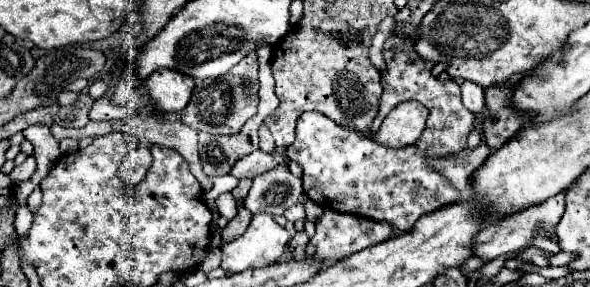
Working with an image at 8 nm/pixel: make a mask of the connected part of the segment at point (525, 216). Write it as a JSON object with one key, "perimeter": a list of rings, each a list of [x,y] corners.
{"perimeter":[[[559,193],[559,195],[547,199],[547,201],[541,203],[541,205],[535,205],[535,207],[529,207],[529,209],[519,211],[519,213],[515,213],[515,215],[509,215],[509,217],[501,219],[499,223],[487,223],[487,227],[485,227],[483,231],[479,231],[479,235],[475,235],[475,257],[479,257],[479,259],[483,259],[485,263],[489,263],[489,261],[493,261],[493,259],[499,257],[499,255],[513,253],[513,251],[519,251],[519,249],[527,247],[529,241],[533,239],[535,227],[539,225],[541,229],[539,229],[537,233],[543,235],[543,229],[557,227],[563,211],[565,211],[565,193]]]}

